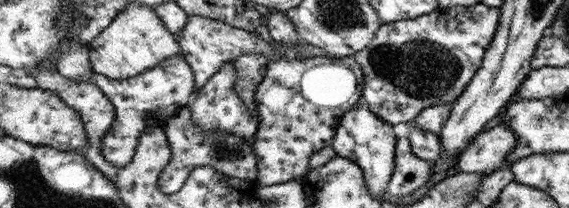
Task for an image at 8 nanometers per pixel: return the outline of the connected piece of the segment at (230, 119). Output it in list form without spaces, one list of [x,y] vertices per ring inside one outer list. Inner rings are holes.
[[[234,58],[234,60],[226,62],[226,65],[222,66],[214,77],[210,77],[208,84],[194,92],[188,106],[193,111],[194,122],[202,128],[204,134],[216,132],[216,130],[226,130],[228,134],[238,134],[238,138],[246,138],[246,140],[254,138],[259,120],[245,105],[237,90],[237,82],[237,63]]]

